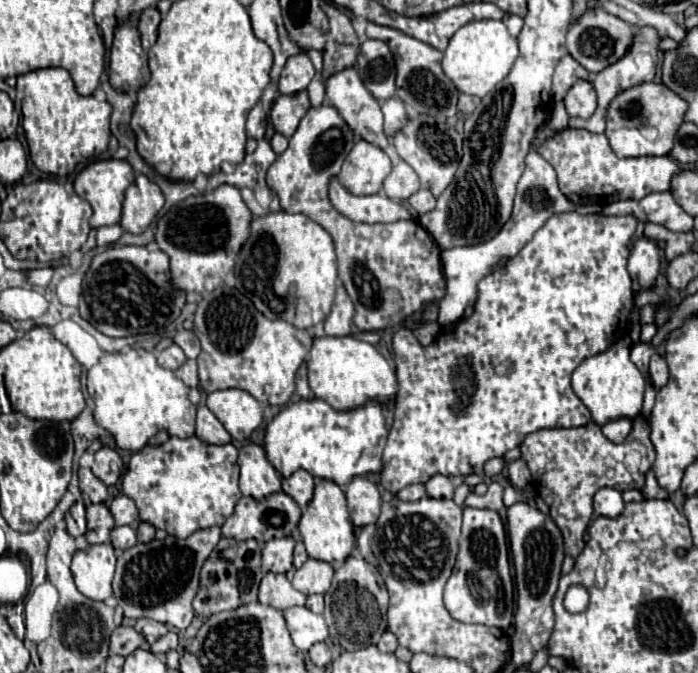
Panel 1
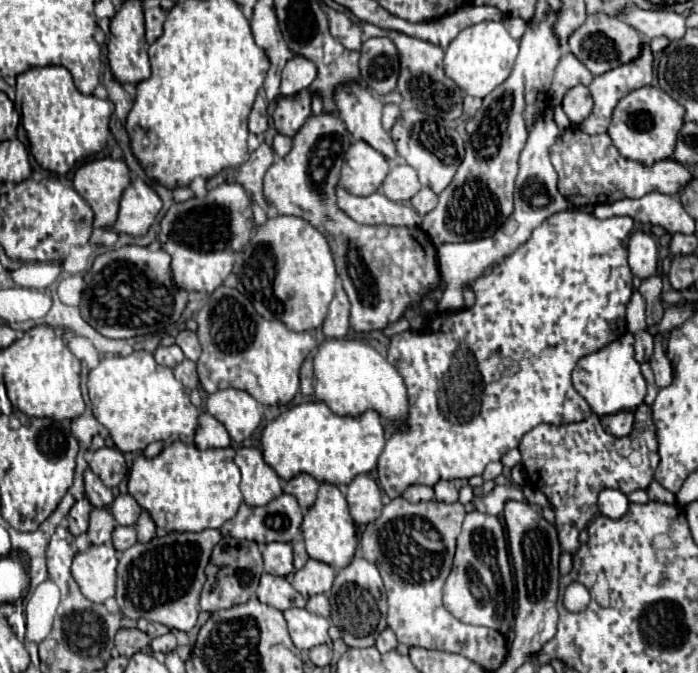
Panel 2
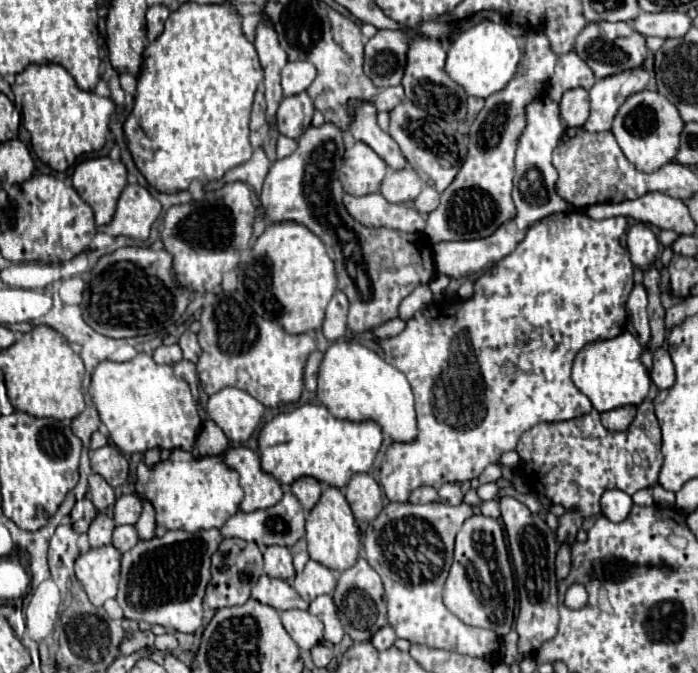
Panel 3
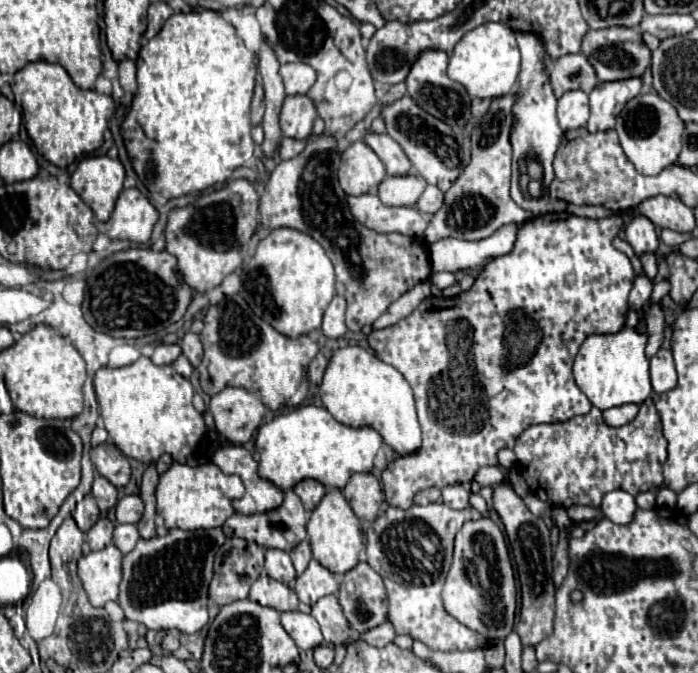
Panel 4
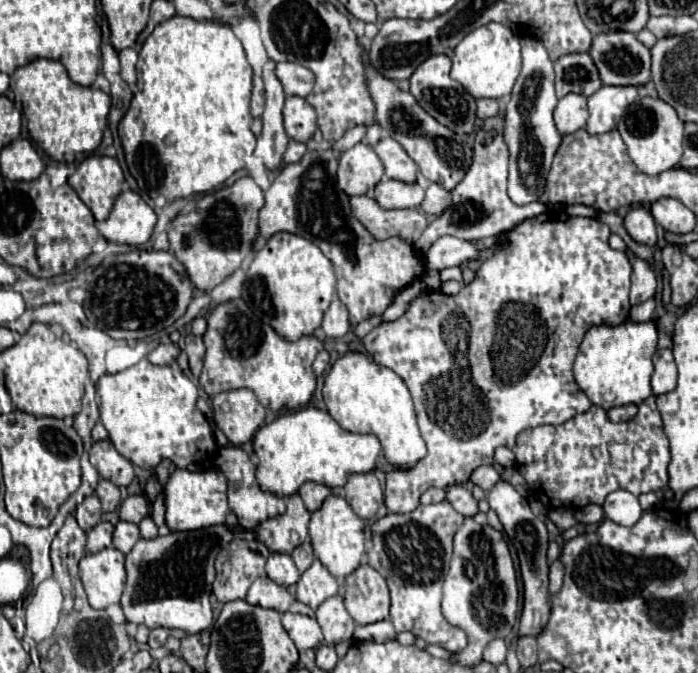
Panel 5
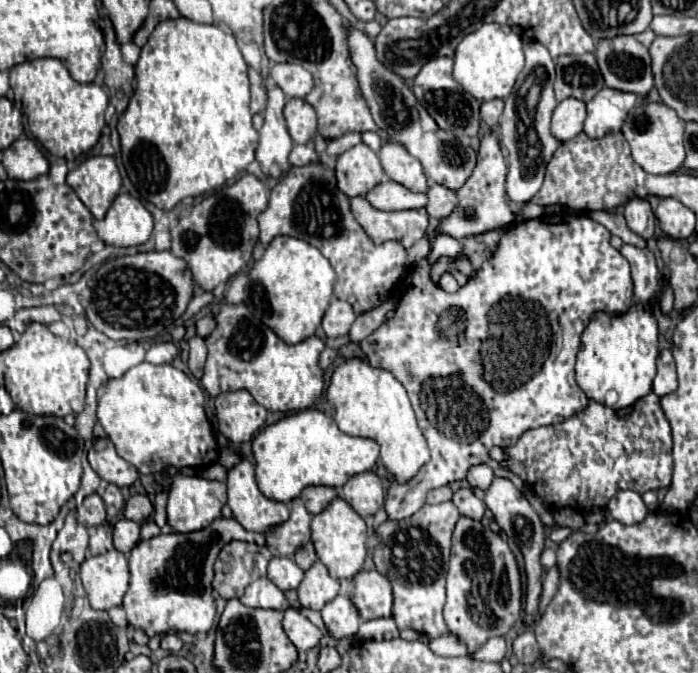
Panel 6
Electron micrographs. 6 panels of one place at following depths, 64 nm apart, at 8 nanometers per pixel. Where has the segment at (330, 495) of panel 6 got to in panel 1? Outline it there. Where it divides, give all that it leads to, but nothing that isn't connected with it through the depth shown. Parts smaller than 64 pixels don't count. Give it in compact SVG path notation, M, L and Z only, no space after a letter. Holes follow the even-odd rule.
M296 470L292 476L282 478L282 490L304 510L314 496L314 476L306 470Z

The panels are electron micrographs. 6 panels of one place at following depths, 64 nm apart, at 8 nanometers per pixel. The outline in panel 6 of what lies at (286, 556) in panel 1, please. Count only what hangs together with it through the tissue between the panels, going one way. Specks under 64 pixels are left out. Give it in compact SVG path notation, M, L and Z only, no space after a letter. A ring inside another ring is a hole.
M274 556L268 564L268 578L280 588L280 590L294 590L304 578L304 572L296 566L294 560L284 556Z

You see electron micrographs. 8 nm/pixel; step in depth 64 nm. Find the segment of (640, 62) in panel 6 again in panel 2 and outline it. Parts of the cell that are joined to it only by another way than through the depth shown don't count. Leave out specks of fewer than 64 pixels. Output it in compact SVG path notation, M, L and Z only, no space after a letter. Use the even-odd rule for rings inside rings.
M598 12L594 16L588 16L586 22L572 32L572 36L568 38L568 46L570 46L570 52L594 76L598 76L602 72L608 72L608 70L612 70L612 68L616 68L620 64L626 64L626 62L638 58L638 54L642 50L642 38L624 20L620 20L616 16L602 16L602 12Z

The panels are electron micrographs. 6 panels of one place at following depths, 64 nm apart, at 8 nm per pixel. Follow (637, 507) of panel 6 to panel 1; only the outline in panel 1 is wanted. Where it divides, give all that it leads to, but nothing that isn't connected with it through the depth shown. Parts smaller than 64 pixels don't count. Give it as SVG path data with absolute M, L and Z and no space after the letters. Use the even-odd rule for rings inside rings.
M600 488L596 494L594 494L594 500L592 500L592 508L596 514L600 516L608 516L608 518L616 518L622 514L624 510L624 500L622 500L622 494L614 488Z

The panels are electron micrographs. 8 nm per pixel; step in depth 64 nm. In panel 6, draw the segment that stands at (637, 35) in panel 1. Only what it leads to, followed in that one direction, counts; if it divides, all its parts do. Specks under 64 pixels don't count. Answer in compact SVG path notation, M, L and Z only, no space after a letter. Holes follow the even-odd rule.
M602 88L594 100L588 102L588 116L584 122L584 132L590 138L600 138L610 132L618 132L636 104L638 96L632 92L618 92L614 88Z

